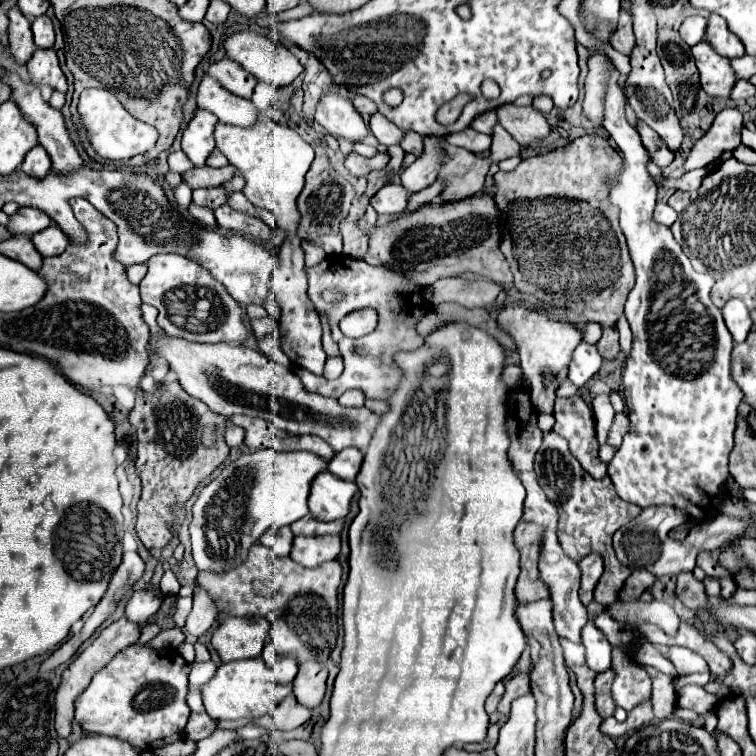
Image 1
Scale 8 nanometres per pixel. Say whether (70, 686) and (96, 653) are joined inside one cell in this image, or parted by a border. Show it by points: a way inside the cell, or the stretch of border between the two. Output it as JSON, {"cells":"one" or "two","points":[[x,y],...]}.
{"cells":"one","points":[[78,668]]}

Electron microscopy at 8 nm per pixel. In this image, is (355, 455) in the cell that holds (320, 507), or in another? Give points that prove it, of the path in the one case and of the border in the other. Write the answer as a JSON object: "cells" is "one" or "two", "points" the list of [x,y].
{"cells":"two","points":[[326,469],[329,469],[329,472],[331,472],[331,474],[338,476],[341,480],[355,481]]}

